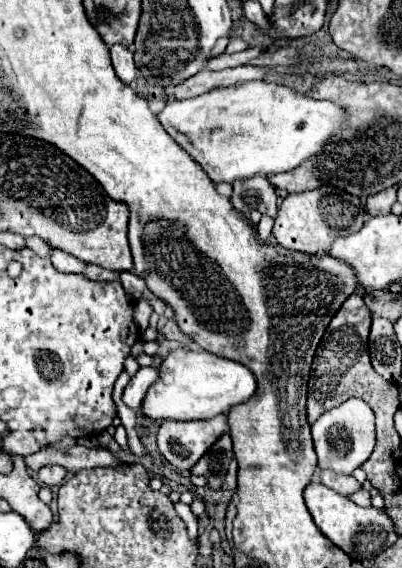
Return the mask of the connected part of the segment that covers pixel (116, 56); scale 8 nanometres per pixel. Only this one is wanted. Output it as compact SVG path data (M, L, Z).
M114 44L110 48L110 56L112 56L112 64L114 64L114 70L116 70L116 76L124 84L130 84L134 74L136 74L136 66L134 66L134 60L132 60L132 50L124 48L120 44Z

